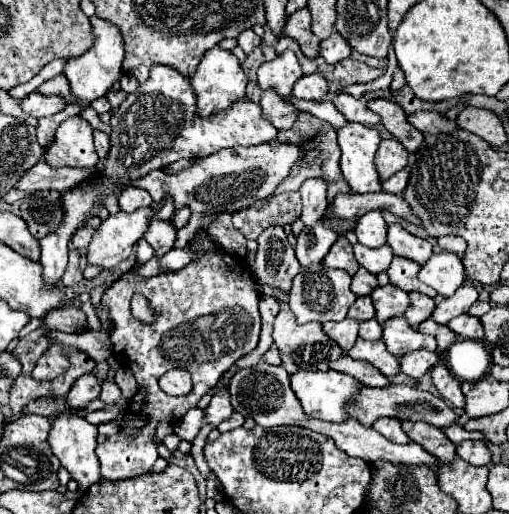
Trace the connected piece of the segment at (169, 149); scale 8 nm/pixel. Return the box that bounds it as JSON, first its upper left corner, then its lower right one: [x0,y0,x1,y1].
[40,64,278,288]

